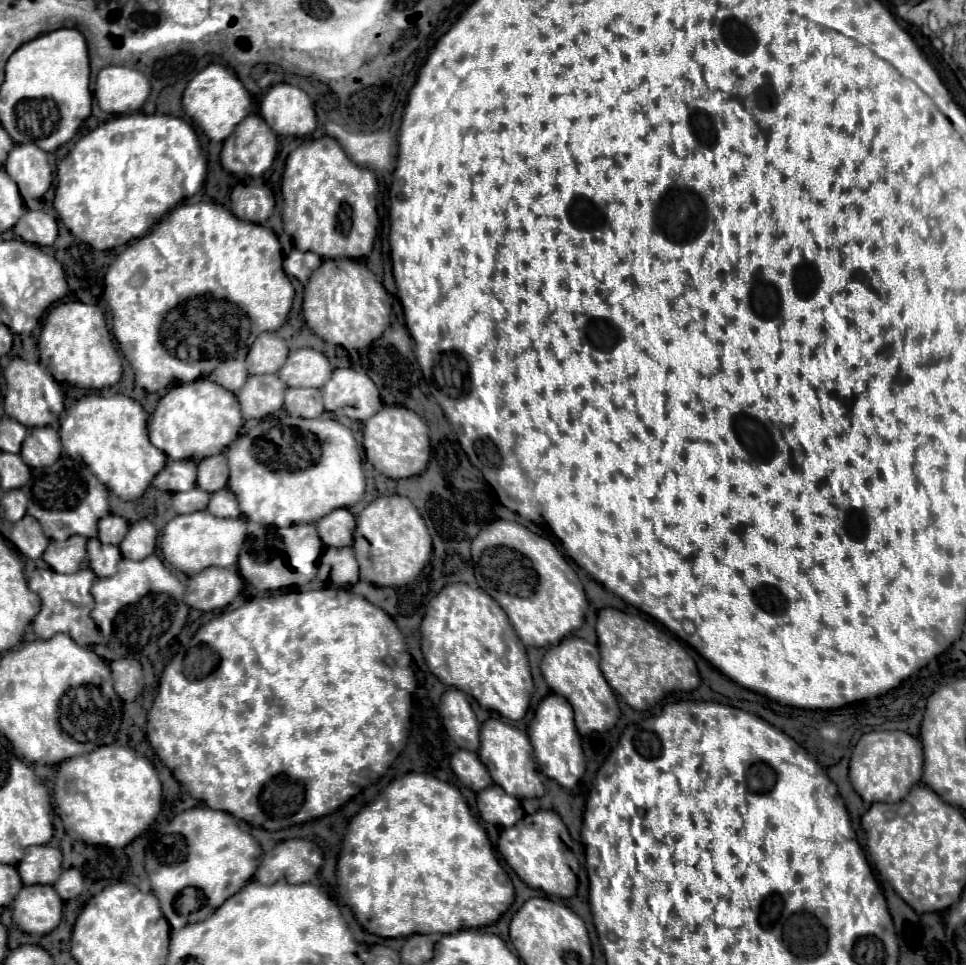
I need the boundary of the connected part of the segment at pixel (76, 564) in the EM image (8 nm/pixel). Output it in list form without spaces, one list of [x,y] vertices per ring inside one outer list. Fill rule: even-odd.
[[[70,536],[64,542],[52,540],[44,552],[44,562],[60,572],[60,574],[72,574],[80,568],[80,562],[86,556],[86,538],[84,536]]]

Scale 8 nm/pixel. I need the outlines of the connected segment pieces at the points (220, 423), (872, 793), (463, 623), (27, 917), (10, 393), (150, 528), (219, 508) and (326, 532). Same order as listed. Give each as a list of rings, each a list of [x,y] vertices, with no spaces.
[[[204,376],[194,382],[178,384],[160,398],[154,414],[150,416],[150,440],[170,460],[202,460],[204,456],[216,456],[224,452],[224,448],[239,435],[246,421],[242,416],[238,394],[220,388],[220,384]]]
[[[868,732],[854,746],[850,758],[850,782],[860,798],[872,802],[900,802],[922,776],[922,744],[908,732]]]
[[[448,584],[444,586],[426,606],[426,614],[421,623],[421,649],[432,673],[445,685],[454,686],[478,700],[486,710],[494,710],[510,720],[520,720],[530,704],[534,682],[530,676],[528,656],[518,636],[514,634],[508,616],[498,606],[498,602],[480,588],[470,588],[468,584]]]
[[[24,886],[12,902],[12,922],[26,934],[48,934],[62,920],[62,900],[52,886]]]
[[[14,358],[4,370],[4,378],[6,378],[6,393],[3,397],[3,404],[7,416],[18,420],[20,424],[28,428],[50,426],[58,422],[58,416],[64,410],[62,390],[60,390],[60,384],[40,364]]]
[[[142,518],[134,524],[130,524],[128,536],[120,542],[120,552],[124,558],[130,560],[144,560],[154,552],[156,546],[156,528],[150,520]]]
[[[222,488],[220,492],[214,492],[210,496],[210,504],[208,504],[206,510],[212,512],[214,516],[232,516],[232,518],[240,516],[236,496],[228,488]]]
[[[338,508],[316,522],[318,536],[326,546],[352,546],[354,542],[354,516],[346,508]]]

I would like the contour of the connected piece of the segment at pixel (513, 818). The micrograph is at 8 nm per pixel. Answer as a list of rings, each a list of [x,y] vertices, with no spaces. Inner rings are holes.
[[[496,784],[484,788],[484,792],[478,794],[478,812],[482,820],[502,828],[514,826],[524,816],[520,800],[514,796],[508,796]]]

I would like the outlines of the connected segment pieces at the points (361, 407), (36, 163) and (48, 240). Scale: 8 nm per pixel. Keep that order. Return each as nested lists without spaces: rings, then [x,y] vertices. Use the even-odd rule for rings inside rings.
[[[352,368],[334,370],[328,384],[322,388],[322,398],[326,410],[352,420],[368,420],[382,408],[374,382]]]
[[[16,144],[8,154],[4,170],[18,184],[22,196],[42,198],[52,184],[48,156],[36,144]]]
[[[28,210],[16,222],[14,232],[16,232],[16,236],[20,236],[22,240],[26,240],[30,244],[50,246],[50,244],[54,244],[56,236],[58,236],[58,226],[56,226],[56,218],[52,218],[50,214]]]

